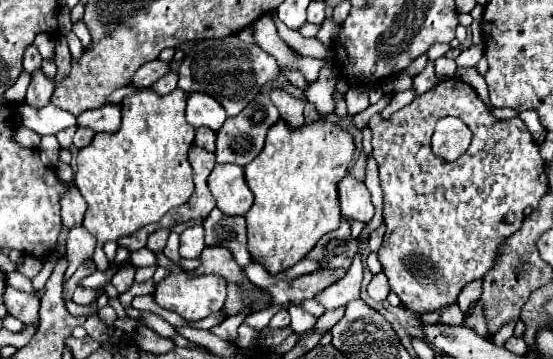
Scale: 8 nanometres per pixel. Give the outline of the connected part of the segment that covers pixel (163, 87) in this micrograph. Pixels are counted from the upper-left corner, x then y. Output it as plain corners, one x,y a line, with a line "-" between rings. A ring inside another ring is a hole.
170,71
160,81
156,81
152,85
152,89
156,89
156,93
160,93
160,95
168,95
168,93
172,93
176,89
176,83
178,83
178,73
176,71

